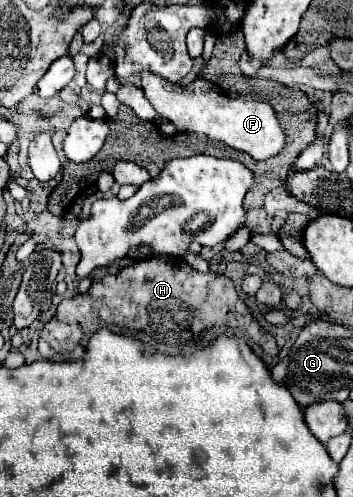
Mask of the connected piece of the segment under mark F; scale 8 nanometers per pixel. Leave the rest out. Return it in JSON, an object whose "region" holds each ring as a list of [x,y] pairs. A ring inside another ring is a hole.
{"region":[[[148,72],[142,76],[142,90],[152,104],[152,108],[166,120],[170,120],[178,132],[196,132],[206,134],[212,140],[224,142],[226,146],[250,154],[254,160],[268,160],[280,154],[286,146],[286,134],[278,124],[276,110],[268,102],[260,100],[238,100],[228,98],[220,92],[218,86],[206,80],[194,80],[186,86],[168,82],[160,76]]]}

